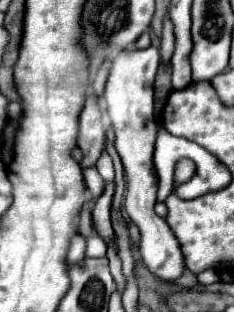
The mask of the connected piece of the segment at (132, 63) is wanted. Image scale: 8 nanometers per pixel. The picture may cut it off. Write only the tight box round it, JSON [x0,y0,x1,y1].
[104,48,184,280]

